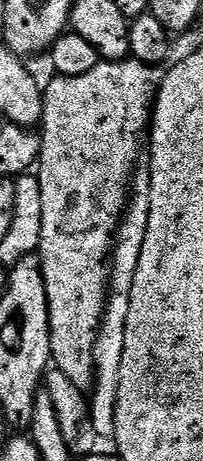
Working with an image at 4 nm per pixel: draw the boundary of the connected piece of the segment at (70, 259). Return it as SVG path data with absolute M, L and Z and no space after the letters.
M129 58L125 62L100 61L96 68L87 75L76 77L53 76L52 81L45 86L45 115L43 117L40 137L40 152L36 176L39 179L42 193L42 227L38 257L42 262L44 287L50 312L50 356L56 369L71 380L76 388L86 398L89 405L89 418L99 439L110 439L114 436L116 423L116 399L120 383L120 363L124 351L124 331L126 316L130 306L130 292L136 275L136 267L140 259L142 244L146 238L148 215L150 214L150 171L144 162L144 138L152 119L152 104L156 93L154 81L155 70L138 60Z

